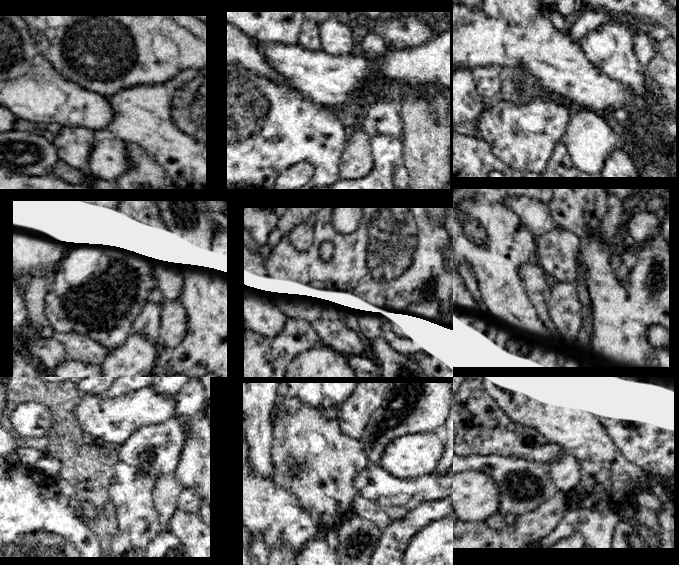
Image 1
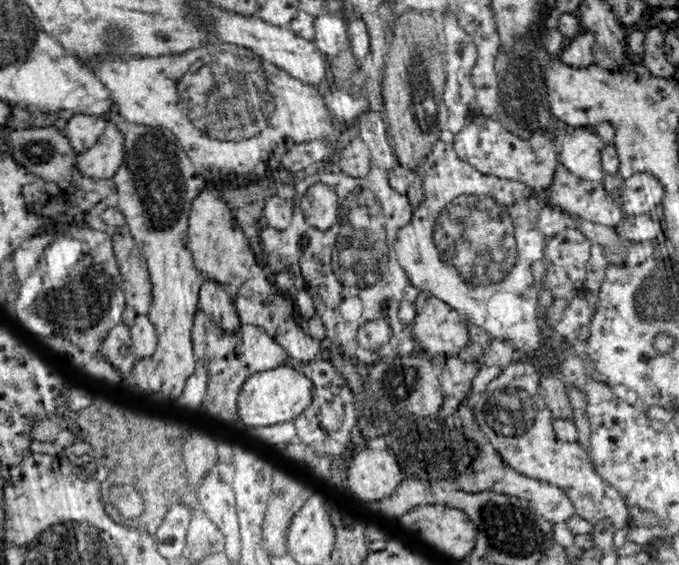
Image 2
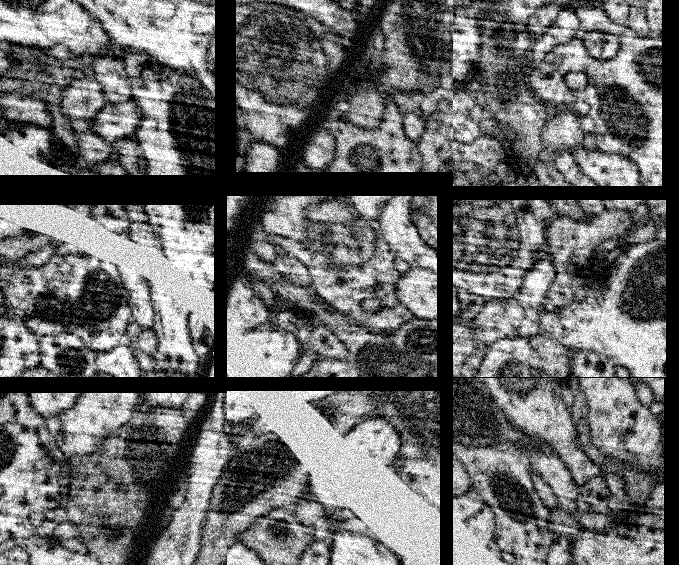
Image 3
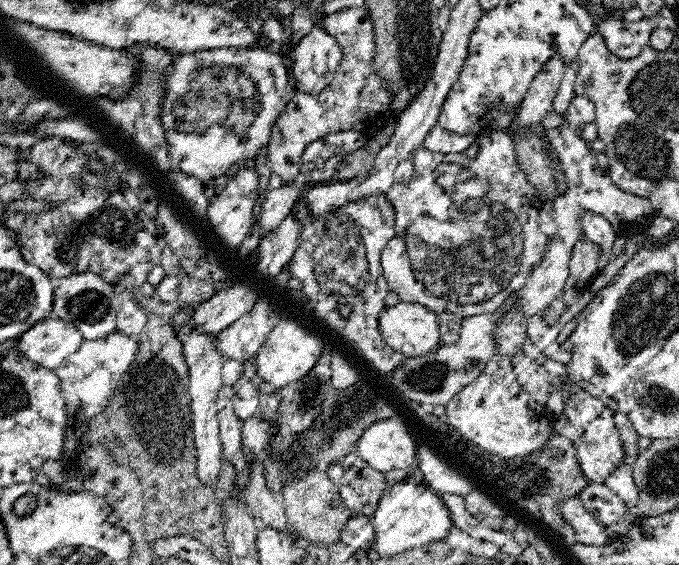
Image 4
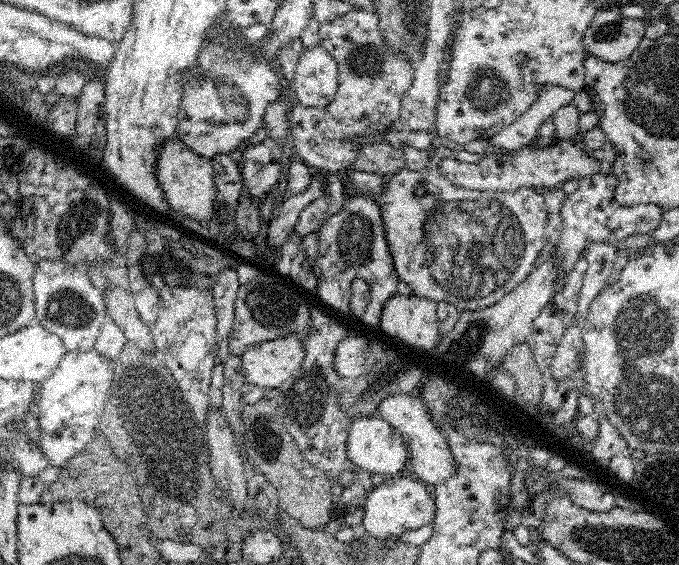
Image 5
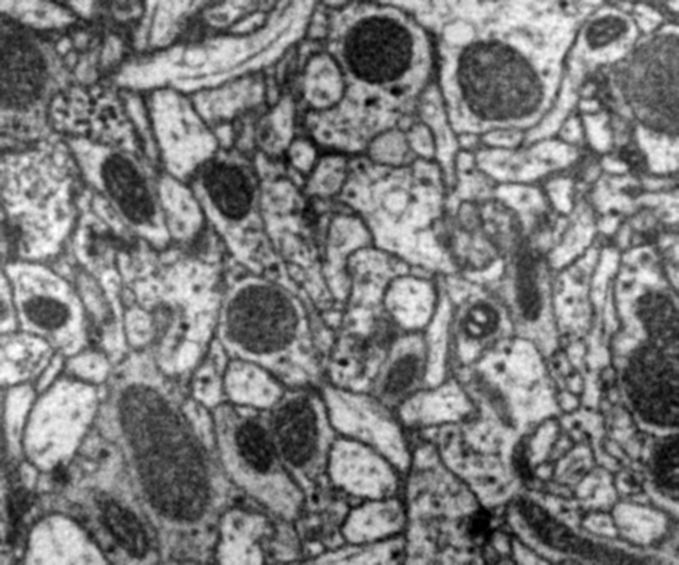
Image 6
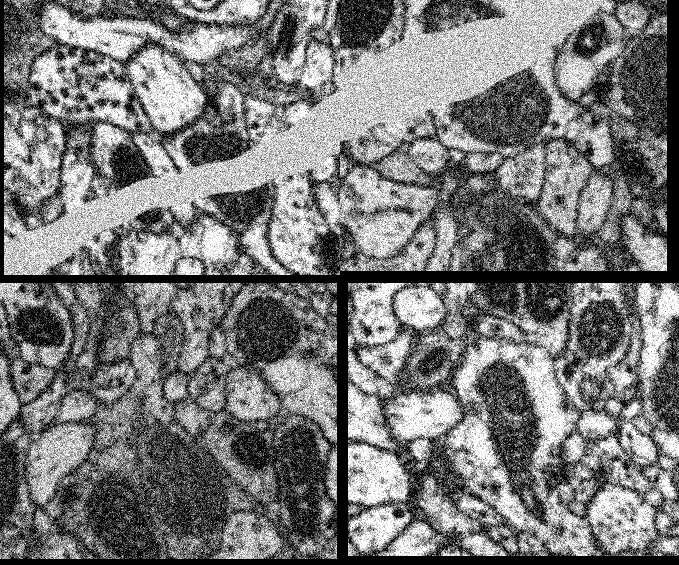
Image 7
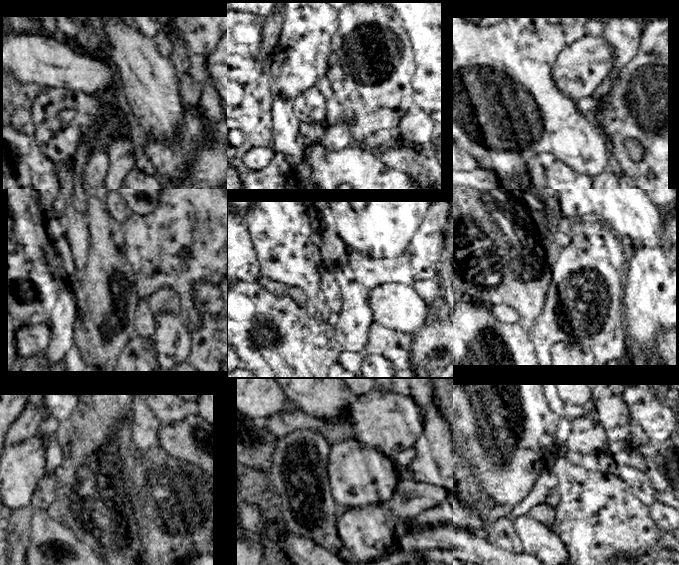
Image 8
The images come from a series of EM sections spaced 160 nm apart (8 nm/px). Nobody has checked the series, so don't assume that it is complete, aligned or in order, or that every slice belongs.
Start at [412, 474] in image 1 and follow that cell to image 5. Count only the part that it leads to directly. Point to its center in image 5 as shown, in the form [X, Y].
[372, 443]

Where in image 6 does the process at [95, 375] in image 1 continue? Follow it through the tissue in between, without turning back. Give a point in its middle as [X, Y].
[10, 360]

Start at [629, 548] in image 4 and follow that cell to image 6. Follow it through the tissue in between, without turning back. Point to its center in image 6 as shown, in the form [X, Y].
[512, 387]

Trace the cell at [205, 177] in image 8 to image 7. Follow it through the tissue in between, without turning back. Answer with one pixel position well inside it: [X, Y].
[147, 263]

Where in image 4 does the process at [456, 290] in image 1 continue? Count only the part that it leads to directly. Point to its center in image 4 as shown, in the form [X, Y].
[408, 327]

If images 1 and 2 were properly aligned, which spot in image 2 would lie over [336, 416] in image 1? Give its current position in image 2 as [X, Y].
[306, 439]

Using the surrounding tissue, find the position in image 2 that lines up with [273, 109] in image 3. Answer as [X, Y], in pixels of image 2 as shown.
[220, 143]

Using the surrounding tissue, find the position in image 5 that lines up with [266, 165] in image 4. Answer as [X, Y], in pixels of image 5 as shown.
[278, 155]

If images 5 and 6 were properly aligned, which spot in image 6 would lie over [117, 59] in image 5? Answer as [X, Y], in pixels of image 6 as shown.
[130, 40]

